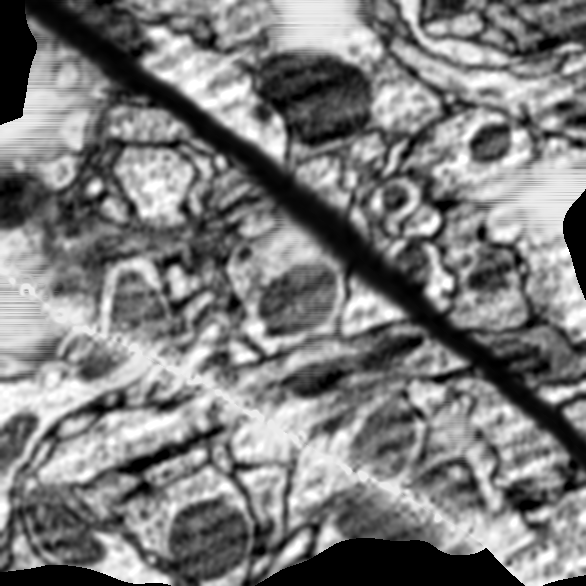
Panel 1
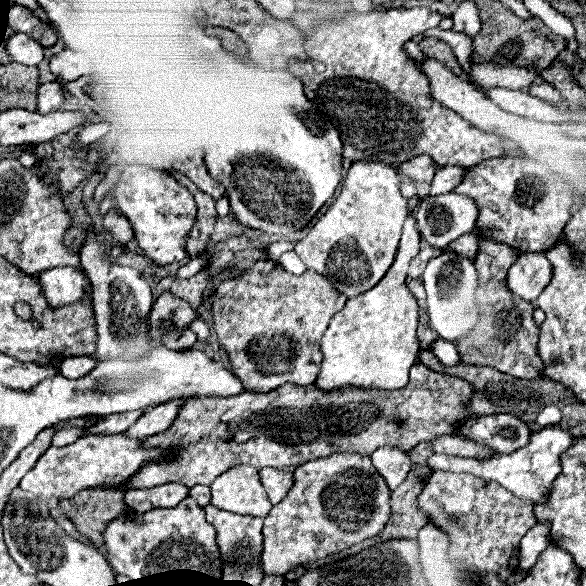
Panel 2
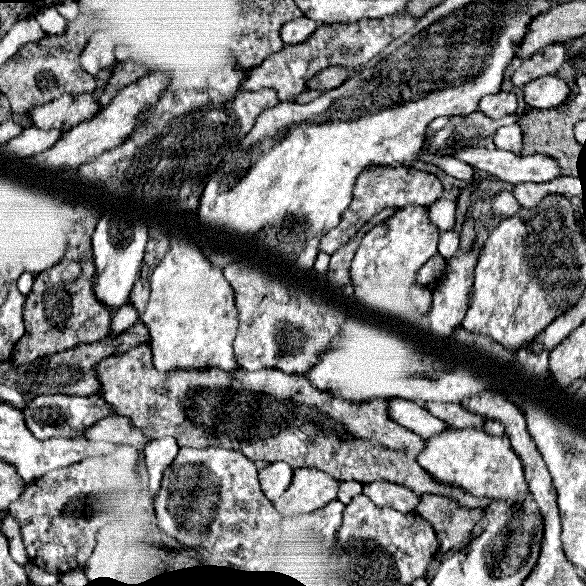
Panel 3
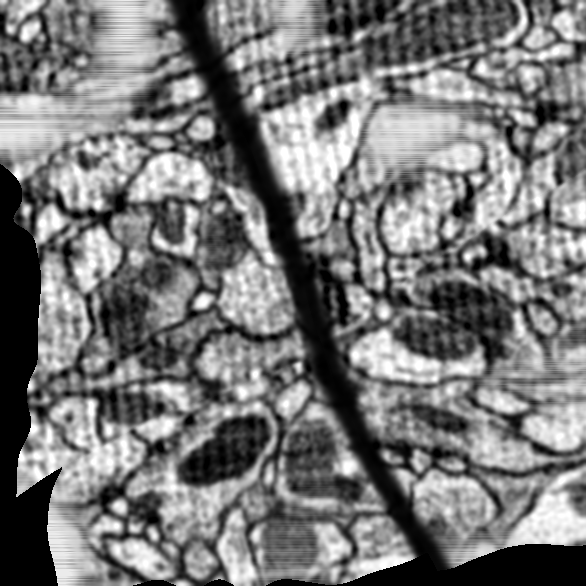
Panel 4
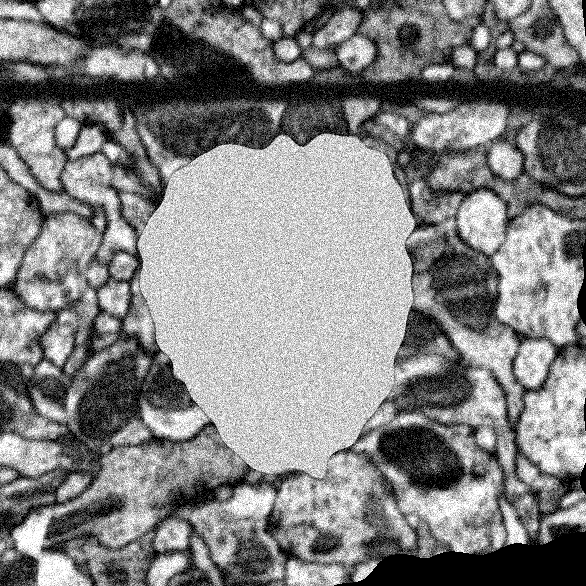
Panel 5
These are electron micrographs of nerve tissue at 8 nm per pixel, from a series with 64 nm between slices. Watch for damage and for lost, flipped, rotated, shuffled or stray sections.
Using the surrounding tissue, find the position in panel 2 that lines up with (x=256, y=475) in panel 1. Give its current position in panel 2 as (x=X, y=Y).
(x=234, y=520)

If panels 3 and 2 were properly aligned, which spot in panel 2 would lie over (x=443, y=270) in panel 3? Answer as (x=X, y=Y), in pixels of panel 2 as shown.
(x=104, y=221)

